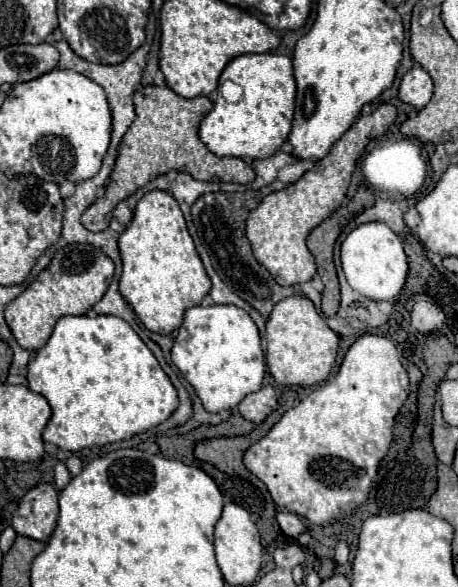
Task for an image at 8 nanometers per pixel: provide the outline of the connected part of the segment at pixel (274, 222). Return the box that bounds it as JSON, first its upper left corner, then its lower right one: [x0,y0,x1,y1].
[247,103,395,287]

